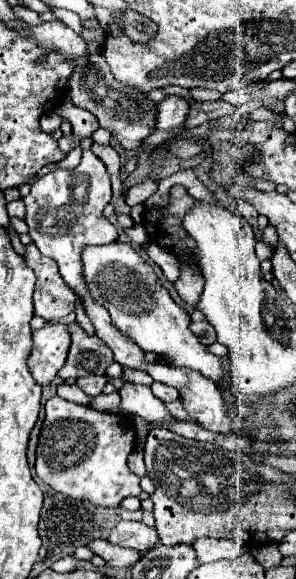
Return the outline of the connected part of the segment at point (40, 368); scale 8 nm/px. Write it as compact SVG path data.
M44 325L42 329L34 331L32 337L34 347L28 357L28 369L34 381L44 387L56 379L64 365L70 347L70 335L66 325Z

